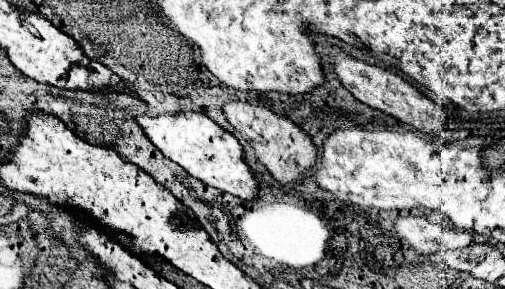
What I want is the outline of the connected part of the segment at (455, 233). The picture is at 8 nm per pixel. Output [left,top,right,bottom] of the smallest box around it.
[392,216,472,254]

